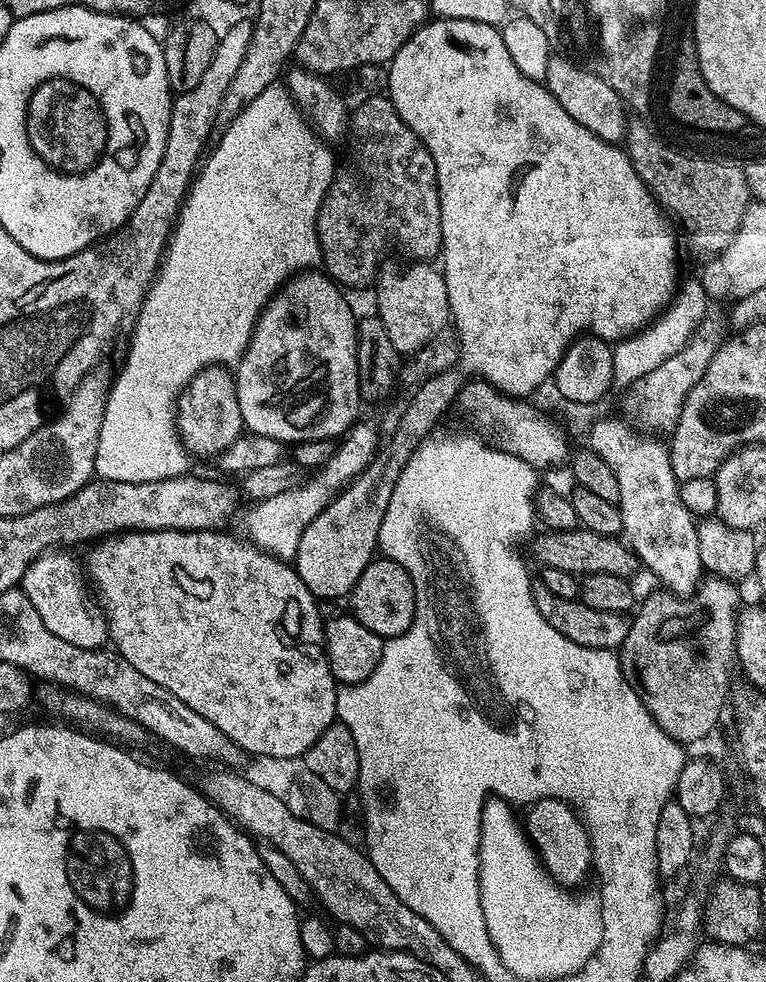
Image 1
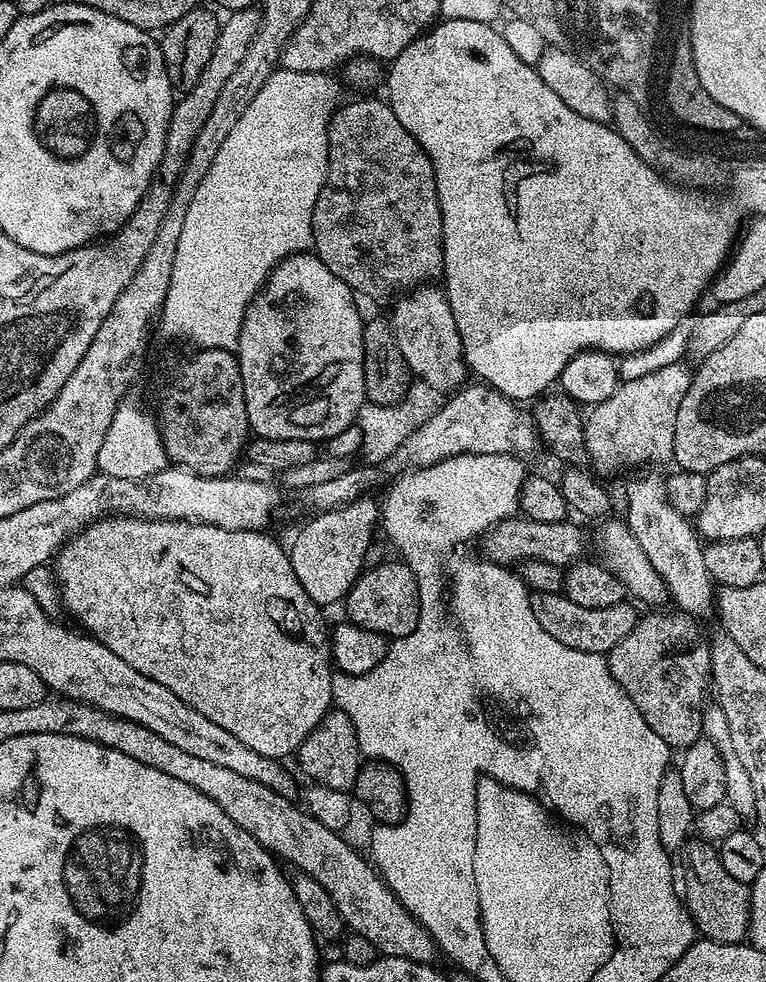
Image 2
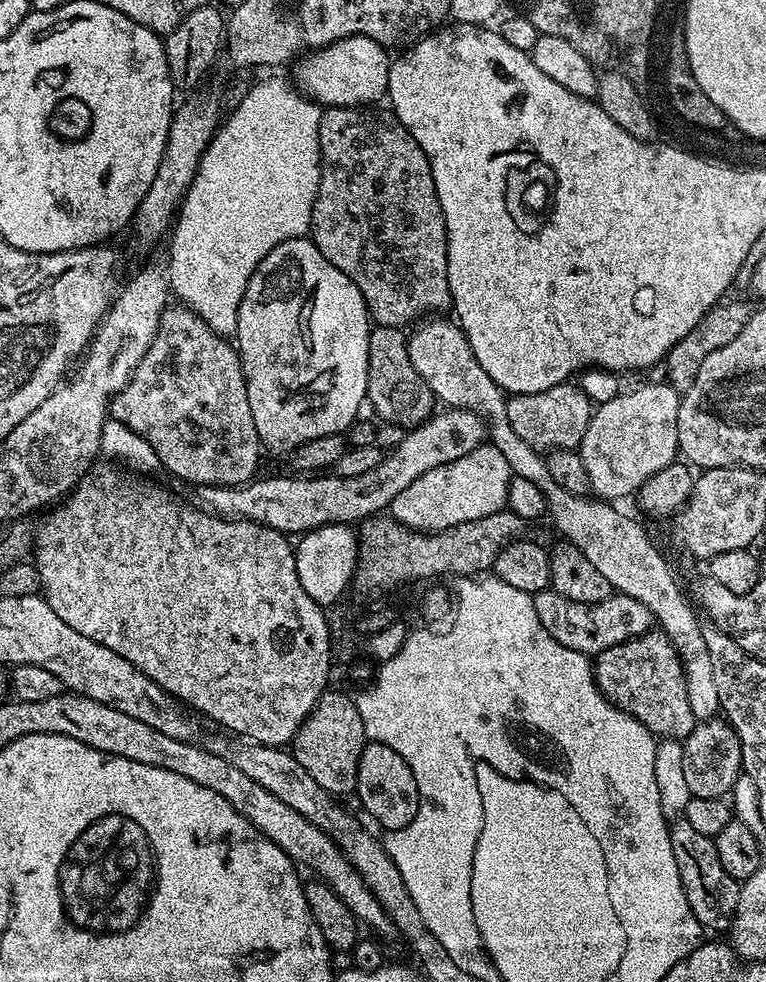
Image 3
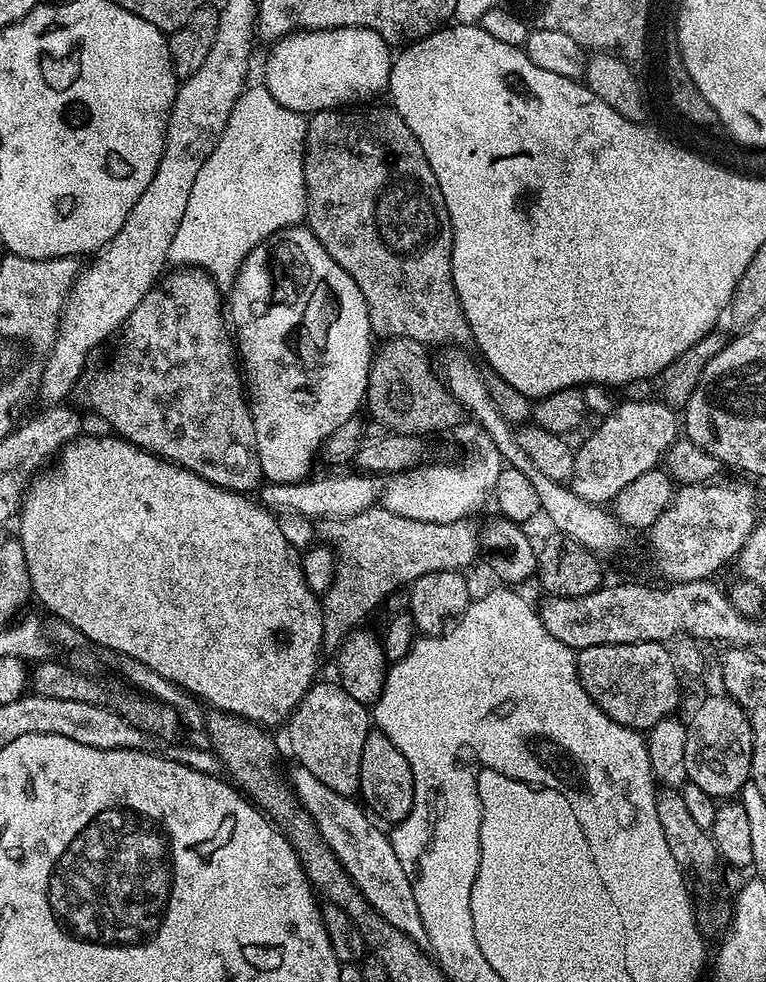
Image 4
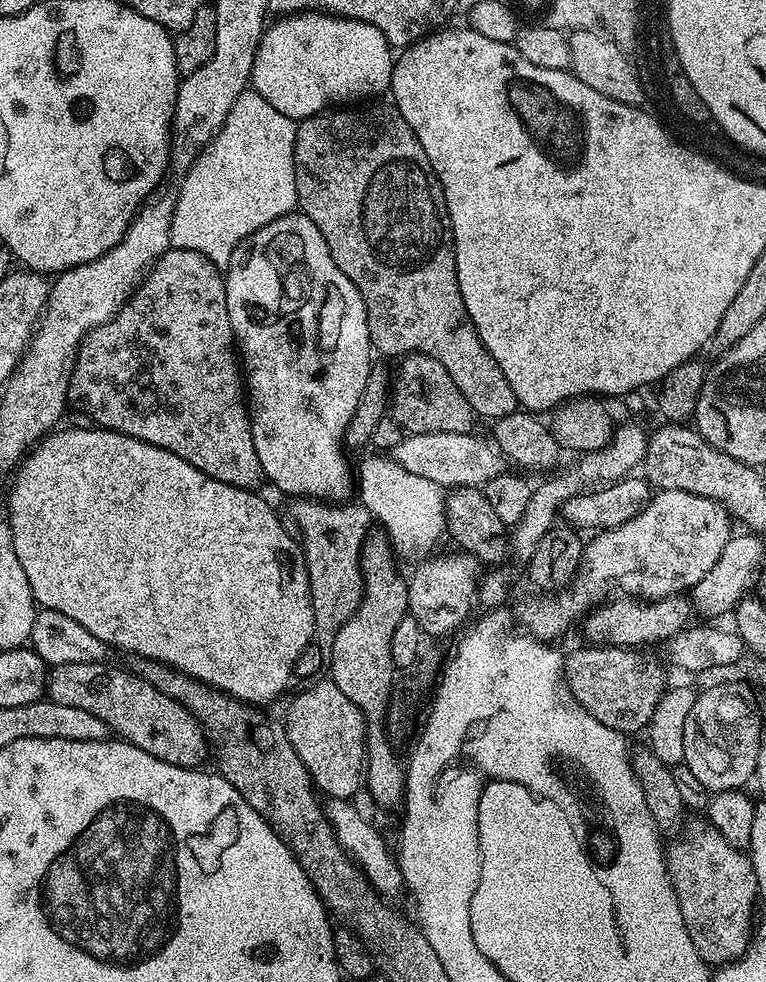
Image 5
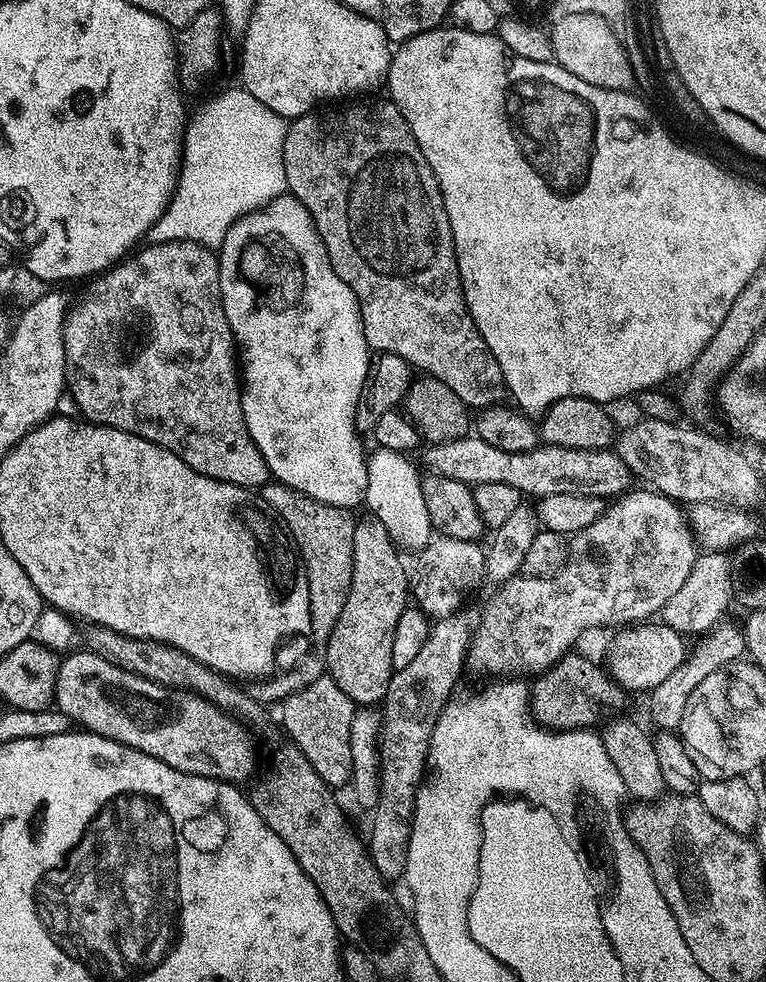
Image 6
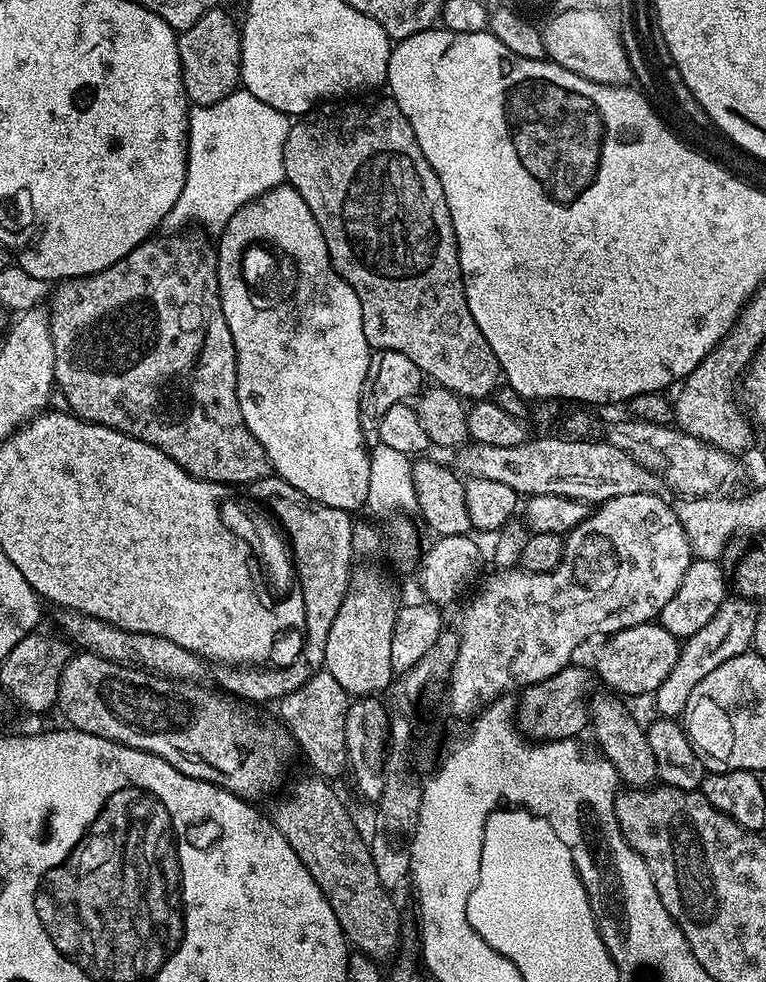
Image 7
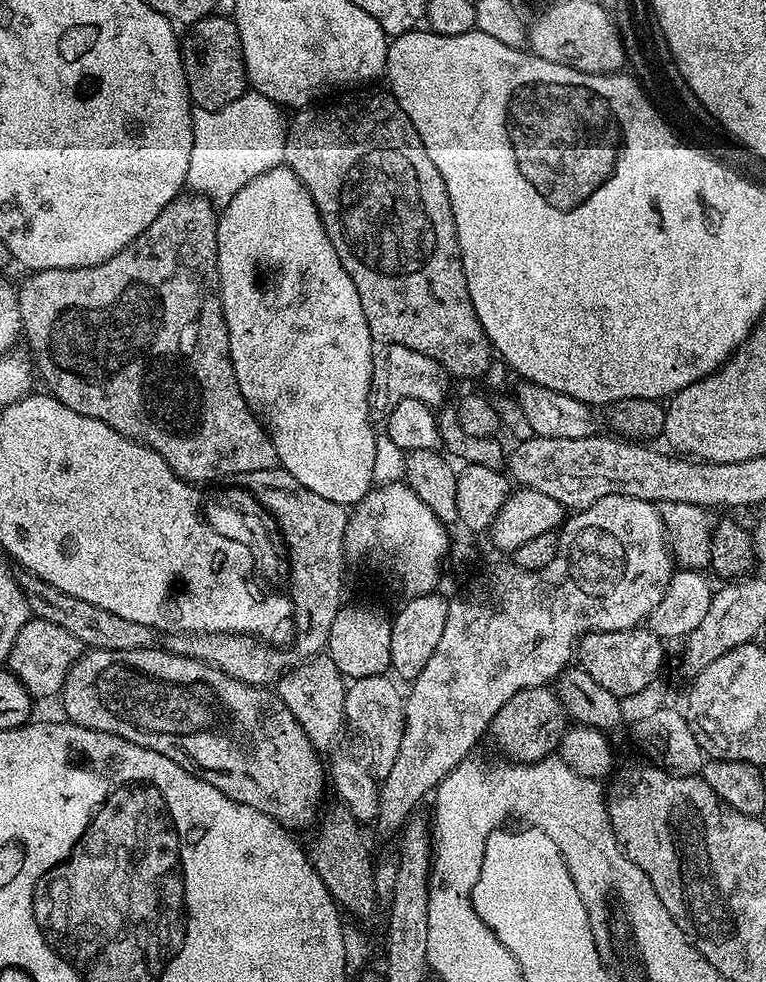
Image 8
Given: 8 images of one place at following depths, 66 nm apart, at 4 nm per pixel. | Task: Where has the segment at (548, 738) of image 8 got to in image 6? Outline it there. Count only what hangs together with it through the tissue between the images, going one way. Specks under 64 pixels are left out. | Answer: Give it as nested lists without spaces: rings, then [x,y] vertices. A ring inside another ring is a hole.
[[[569,652],[543,674],[537,675],[535,683],[531,683],[531,707],[537,717],[544,716],[543,723],[549,728],[591,729],[595,720],[602,719],[611,708],[620,708],[624,704],[626,692],[609,675],[608,668],[603,663],[595,664],[588,656],[579,656],[578,652]]]

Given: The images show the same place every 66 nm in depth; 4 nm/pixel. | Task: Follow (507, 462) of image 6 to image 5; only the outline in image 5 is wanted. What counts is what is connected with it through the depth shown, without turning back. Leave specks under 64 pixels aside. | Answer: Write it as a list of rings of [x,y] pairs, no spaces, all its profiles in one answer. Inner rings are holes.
[[[472,432],[404,434],[390,450],[390,458],[398,466],[402,466],[402,470],[410,470],[410,474],[418,474],[418,478],[430,478],[430,482],[440,485],[443,489],[474,488],[487,484],[489,480],[506,471],[506,461],[500,455],[499,448],[485,440],[479,440]]]

